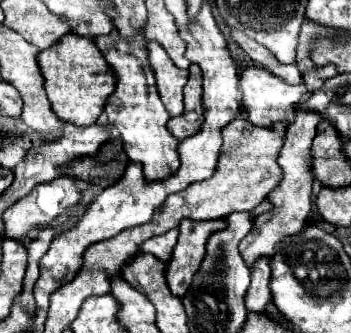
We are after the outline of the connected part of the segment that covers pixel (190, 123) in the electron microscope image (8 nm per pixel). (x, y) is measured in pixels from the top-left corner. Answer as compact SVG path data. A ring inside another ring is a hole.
M197 64L189 66L189 82L185 84L185 110L181 116L171 118L167 128L175 134L177 140L195 136L205 120L203 102L201 102L201 68Z

